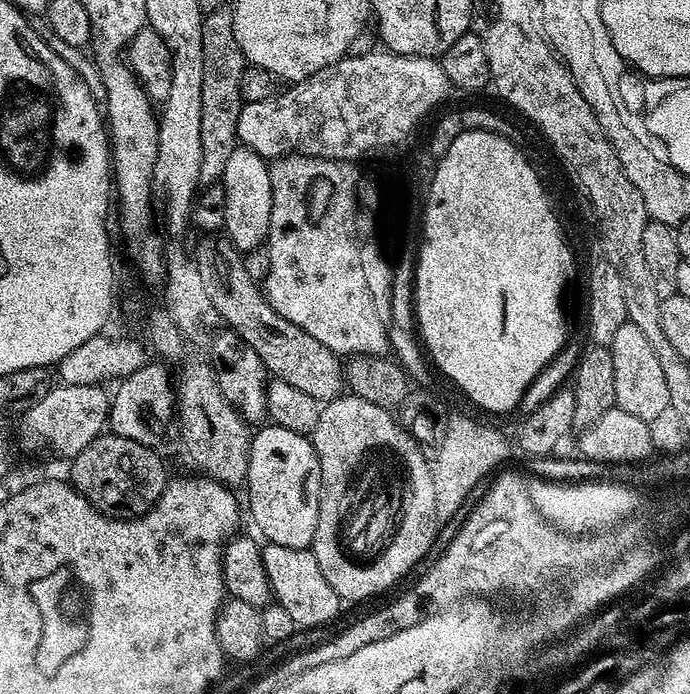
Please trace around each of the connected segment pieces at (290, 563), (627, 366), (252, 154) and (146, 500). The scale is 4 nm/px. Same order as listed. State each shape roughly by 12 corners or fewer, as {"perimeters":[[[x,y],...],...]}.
{"perimeters":[[[265,543],[275,603],[301,629],[342,601],[312,551]],[[636,324],[618,326],[615,407],[655,422],[665,375]],[[237,146],[222,177],[233,249],[267,241],[269,161]],[[101,433],[70,483],[105,516],[139,518],[170,479],[155,447]]]}

